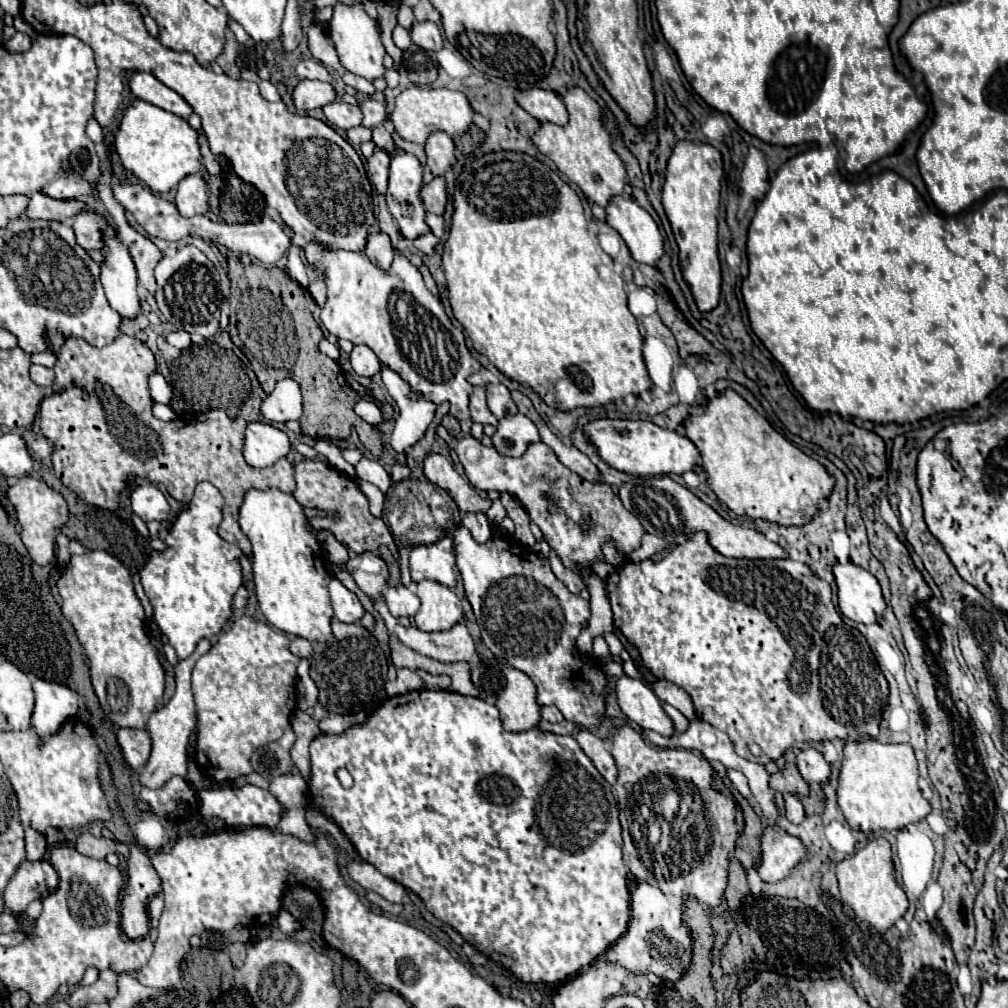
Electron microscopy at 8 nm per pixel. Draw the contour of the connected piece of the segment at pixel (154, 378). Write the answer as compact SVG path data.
M160 373L150 375L150 393L152 393L152 399L154 399L156 403L164 403L164 405L168 405L168 403L172 401L170 385L166 383L166 379L164 379Z

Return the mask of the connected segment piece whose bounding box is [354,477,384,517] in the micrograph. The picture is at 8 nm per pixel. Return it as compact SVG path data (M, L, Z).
M354 479L354 483L360 487L360 491L366 495L366 499L368 499L368 503L370 503L370 513L374 515L374 517L382 517L382 507L384 507L384 493L376 487L376 485L372 485L372 483L366 483L366 481L362 481L362 479Z

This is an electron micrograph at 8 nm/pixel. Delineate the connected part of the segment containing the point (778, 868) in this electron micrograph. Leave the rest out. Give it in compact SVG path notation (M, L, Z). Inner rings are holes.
M766 827L762 835L762 863L758 865L758 875L768 883L778 883L786 879L796 863L802 863L810 857L806 845L788 835L786 831Z

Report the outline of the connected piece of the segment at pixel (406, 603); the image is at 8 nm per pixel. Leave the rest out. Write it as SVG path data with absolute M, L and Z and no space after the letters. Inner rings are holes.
M400 585L400 587L386 587L384 599L386 599L388 609L390 609L390 613L394 617L406 615L406 617L412 619L418 613L418 609L420 609L418 595L414 593L414 589L404 587L404 585Z

